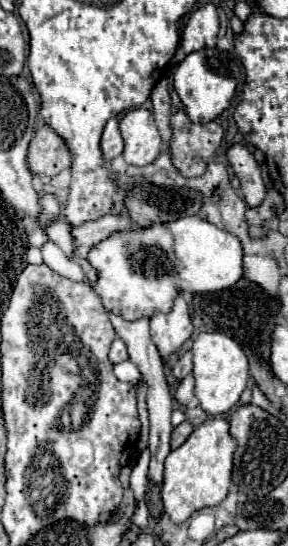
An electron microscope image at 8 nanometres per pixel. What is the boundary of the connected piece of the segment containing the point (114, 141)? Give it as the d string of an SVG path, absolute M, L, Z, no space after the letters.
M113 117L107 121L105 125L105 131L103 131L103 137L101 137L101 149L103 149L103 157L107 161L119 157L125 149L125 141L121 137L121 131L119 131L119 121Z

